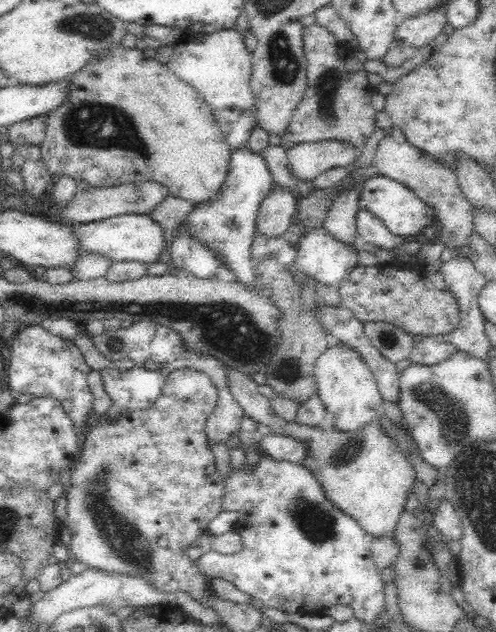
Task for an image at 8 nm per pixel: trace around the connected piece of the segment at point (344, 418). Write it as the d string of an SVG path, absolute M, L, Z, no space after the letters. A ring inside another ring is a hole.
M338 343L324 350L315 365L316 393L327 413L334 418L332 429L339 433L354 433L385 414L378 384L362 356L350 346Z

